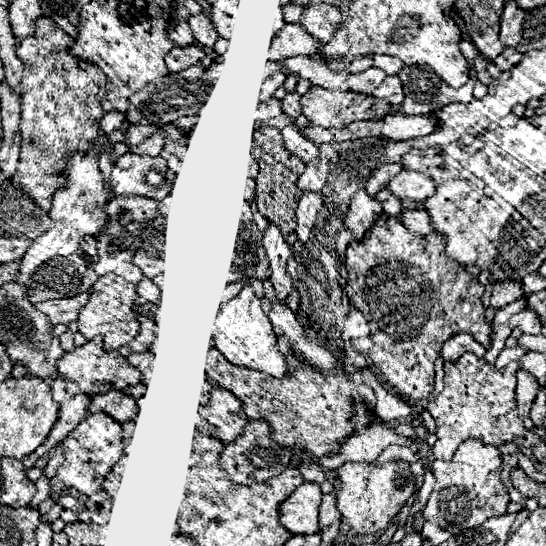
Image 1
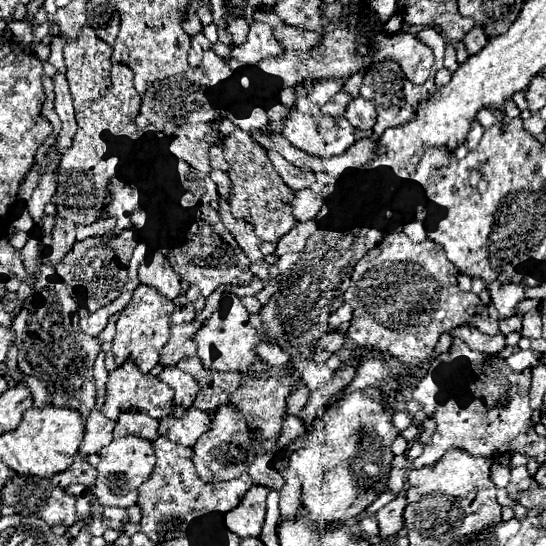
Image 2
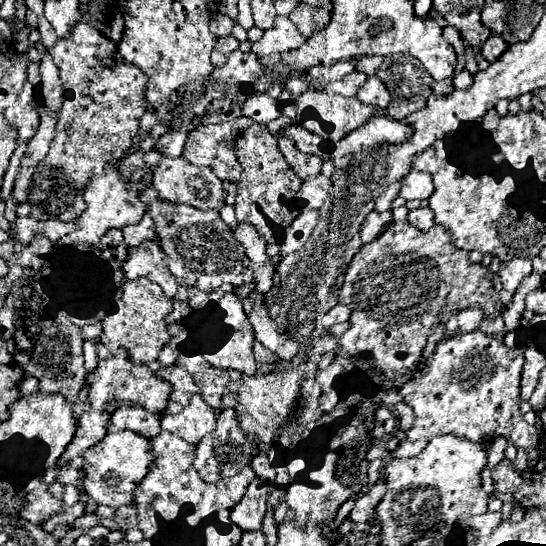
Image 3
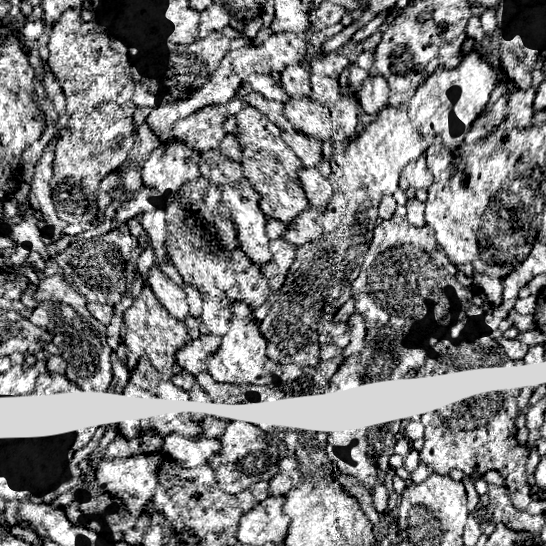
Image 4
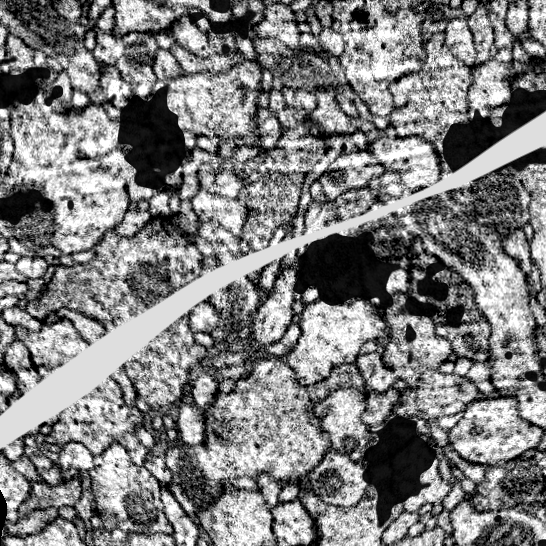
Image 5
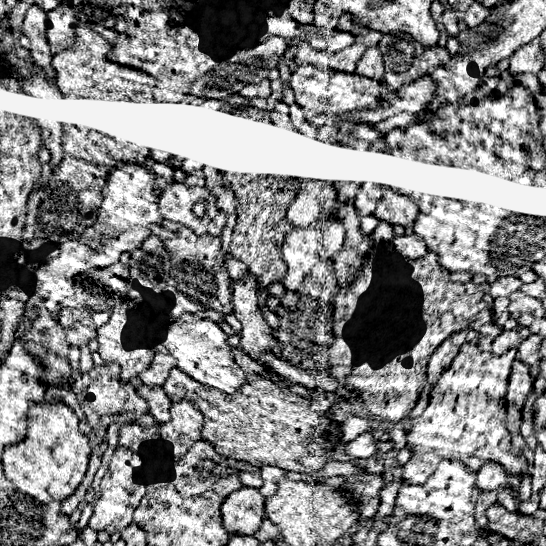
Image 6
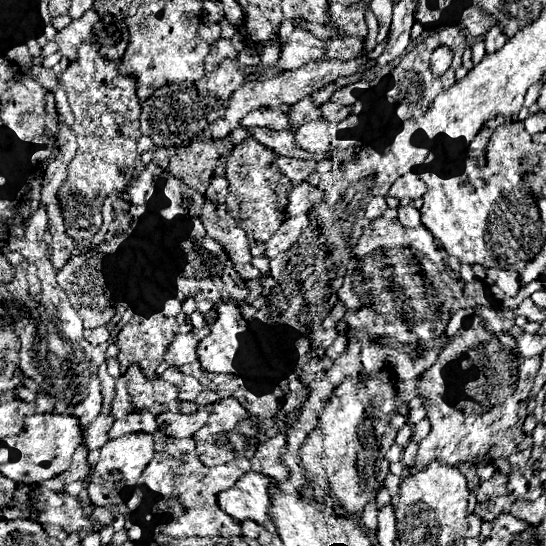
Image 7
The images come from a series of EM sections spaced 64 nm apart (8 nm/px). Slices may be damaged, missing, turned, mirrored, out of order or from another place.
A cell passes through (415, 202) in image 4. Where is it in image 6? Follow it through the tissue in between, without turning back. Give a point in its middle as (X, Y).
(410, 247)

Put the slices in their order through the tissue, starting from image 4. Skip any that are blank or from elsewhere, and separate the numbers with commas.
4, 7, 2, 3, 1, 6, 5

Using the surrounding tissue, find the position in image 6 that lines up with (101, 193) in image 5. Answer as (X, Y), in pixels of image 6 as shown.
(442, 221)

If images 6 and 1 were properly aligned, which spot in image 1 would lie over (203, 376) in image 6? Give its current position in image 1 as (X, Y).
(240, 352)

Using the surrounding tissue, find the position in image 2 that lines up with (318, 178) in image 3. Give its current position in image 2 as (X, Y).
(312, 191)

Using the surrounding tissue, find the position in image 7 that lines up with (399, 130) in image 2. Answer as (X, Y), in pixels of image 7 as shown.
(411, 124)

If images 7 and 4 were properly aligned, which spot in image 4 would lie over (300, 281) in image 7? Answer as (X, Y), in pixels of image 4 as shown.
(318, 276)

